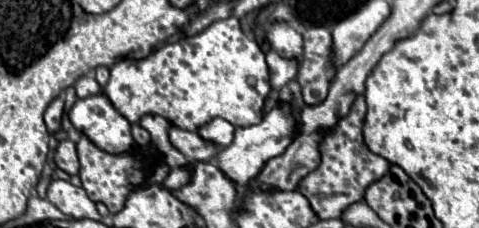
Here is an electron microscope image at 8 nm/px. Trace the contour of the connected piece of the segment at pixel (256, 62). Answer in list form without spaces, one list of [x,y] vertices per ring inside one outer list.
[[[227,17],[211,23],[197,35],[161,45],[145,59],[117,61],[103,91],[131,123],[151,113],[165,117],[173,127],[197,131],[215,117],[235,127],[259,123],[271,83],[265,53],[241,31],[237,17]]]

